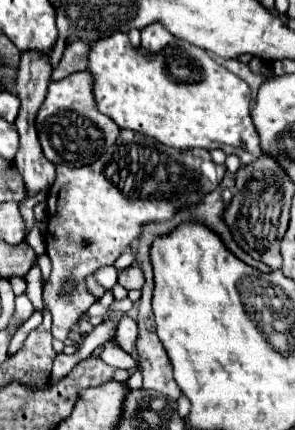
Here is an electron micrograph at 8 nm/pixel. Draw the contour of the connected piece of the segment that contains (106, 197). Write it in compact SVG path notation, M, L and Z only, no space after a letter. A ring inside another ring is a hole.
M122 130L112 156L104 156L102 160L84 168L56 166L56 182L48 190L48 230L46 230L46 254L52 260L52 272L48 284L44 286L44 302L52 314L54 338L64 342L68 338L68 330L76 324L80 314L84 314L94 302L98 302L98 298L92 296L86 288L88 274L92 274L100 266L114 264L116 258L124 252L124 248L128 248L142 234L144 224L172 220L178 210L190 204L200 204L202 198L222 182L226 168L216 166L212 162L212 184L210 184L210 178L204 172L204 164L210 160L212 160L210 152L202 148L196 150L166 148L158 144L154 138L148 138L140 132ZM68 276L76 280L76 290L72 294L64 290L64 278Z

